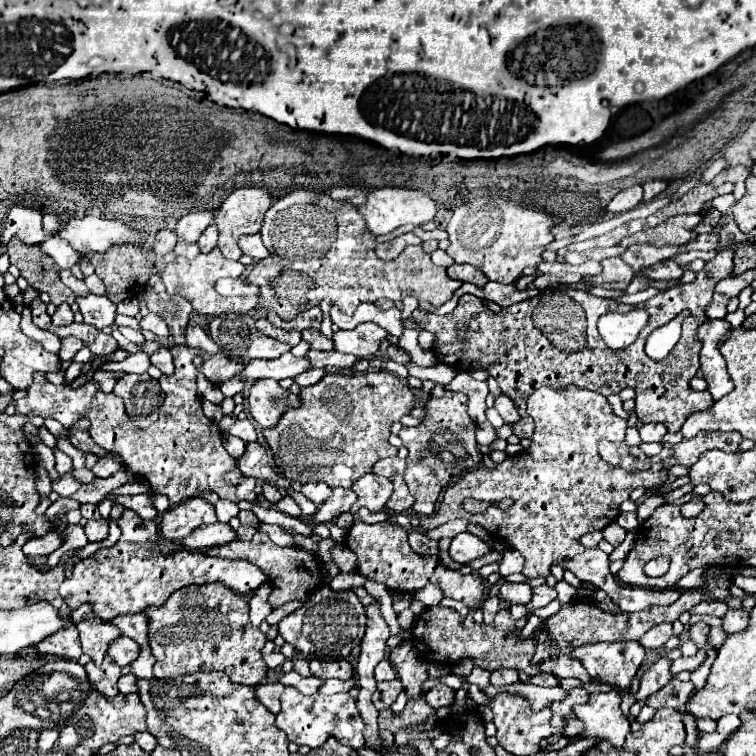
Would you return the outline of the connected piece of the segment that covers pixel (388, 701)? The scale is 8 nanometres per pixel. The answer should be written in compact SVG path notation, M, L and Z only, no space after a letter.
M394 678L390 682L378 682L378 688L376 688L374 696L372 696L372 702L374 702L374 706L378 710L386 710L386 708L392 706L392 702L396 700L396 696L402 690L404 690L404 686L402 686L402 682L398 678Z

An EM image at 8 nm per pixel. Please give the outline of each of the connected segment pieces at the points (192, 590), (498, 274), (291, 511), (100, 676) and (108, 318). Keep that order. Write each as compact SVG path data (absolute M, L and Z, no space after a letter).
M220 582L176 590L162 606L146 608L144 614L148 616L148 638L156 658L156 678L222 670L236 684L258 686L268 680L268 666L262 660L266 638L250 626L246 598Z
M484 196L454 210L450 224L446 228L450 240L446 252L454 258L454 262L466 262L482 270L488 280L512 284L518 280L524 268L536 268L536 264L542 262L544 244L554 240L550 228L552 220L544 212L528 210L496 196Z
M284 496L284 498L280 498L278 500L278 504L274 502L272 504L272 508L276 508L276 510L280 510L280 512L284 512L284 514L288 514L288 516L300 516L300 508L298 508L298 504L290 498L290 496Z
M110 656L104 658L102 666L96 666L94 662L88 662L84 668L88 672L88 680L90 680L92 688L98 690L104 698L114 698L118 694L118 679L122 672Z
M90 294L86 297L77 297L76 303L80 306L84 322L92 324L100 330L110 326L116 318L116 304L112 300L108 300L106 296Z

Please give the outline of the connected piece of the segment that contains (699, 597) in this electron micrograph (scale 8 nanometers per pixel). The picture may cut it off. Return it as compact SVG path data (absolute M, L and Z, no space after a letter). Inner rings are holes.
M686 590L678 602L670 606L654 606L650 610L642 612L632 612L632 614L610 614L604 612L594 600L588 602L586 598L582 600L572 600L568 604L562 604L560 612L552 614L546 622L546 630L536 632L536 652L532 656L532 666L536 666L540 672L550 672L558 678L578 678L582 682L590 682L590 676L586 674L584 666L580 660L572 658L570 652L582 644L588 642L606 642L606 640L640 640L652 626L662 624L662 622L674 622L680 612L688 612L694 604L702 602L704 594L696 590Z

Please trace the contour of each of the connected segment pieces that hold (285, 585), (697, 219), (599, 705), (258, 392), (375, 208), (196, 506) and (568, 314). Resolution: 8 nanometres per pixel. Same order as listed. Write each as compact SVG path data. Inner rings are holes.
M256 532L254 538L248 542L236 538L224 546L212 548L212 556L240 558L240 560L248 560L248 562L256 564L266 574L266 584L272 588L272 592L268 596L268 604L274 608L278 608L290 600L308 602L310 594L324 584L324 564L320 562L320 558L314 552L298 548L298 546L280 548L268 538L266 532Z
M682 214L672 216L658 224L656 228L648 228L644 232L626 236L620 246L632 246L632 244L648 244L648 246L686 246L690 240L694 240L698 234L694 228L702 222L700 214Z
M616 690L590 694L586 704L574 708L574 714L584 722L584 738L596 738L600 742L610 742L614 748L622 748L630 732L630 720L620 710L620 694Z
M258 380L250 388L248 406L260 428L270 428L282 416L282 410L298 406L298 396L280 388L276 380Z
M378 188L372 190L366 198L366 202L362 206L358 206L358 212L364 216L368 230L374 236L382 236L382 234L390 234L394 232L398 226L402 224L412 224L412 226L422 226L426 222L430 222L436 214L436 204L434 200L420 192L420 190L406 190L406 188Z
M200 496L180 502L162 514L160 534L166 540L180 540L190 536L202 524L214 524L216 512L214 506L202 500Z
M722 250L716 254L714 260L706 262L704 270L698 272L698 278L692 284L678 284L670 290L664 290L660 294L656 294L654 298L650 298L644 304L638 306L628 306L628 310L634 308L646 308L650 312L650 322L648 326L640 332L638 342L634 342L632 346L628 346L622 352L612 352L600 338L598 328L596 328L596 320L602 316L602 312L610 312L610 310L618 310L620 302L616 300L608 300L608 298L596 298L588 292L580 292L580 290L572 290L572 288L560 288L560 290L544 290L542 294L538 294L536 298L512 304L508 308L502 308L498 314L494 314L480 298L472 296L472 294L464 294L458 300L458 306L454 308L454 312L446 314L446 316L438 316L432 312L424 312L422 308L416 308L412 312L412 318L428 332L432 332L436 336L432 352L436 354L438 362L454 368L456 372L472 372L472 370L486 370L490 376L496 378L498 386L502 388L502 392L512 398L518 404L518 412L520 412L520 420L512 426L514 434L518 438L532 438L534 434L534 420L526 414L526 398L532 390L536 390L538 386L566 386L566 384L578 384L578 386L586 386L588 390L600 392L602 396L610 396L610 394L618 394L622 388L635 388L636 393L636 414L638 420L643 424L651 422L662 422L668 432L678 432L682 428L682 422L688 418L690 412L698 412L698 410L706 410L714 404L712 396L708 392L694 392L690 388L690 380L696 376L698 368L700 368L700 346L698 346L698 338L696 338L696 328L706 322L706 314L704 308L712 302L712 294L714 294L714 286L718 284L718 280L732 276L734 272L734 264L732 264L734 252L732 250ZM682 310L690 310L690 316L682 322L682 336L678 340L678 344L672 348L672 352L668 354L668 358L656 362L650 360L644 352L644 342L646 336L660 328L662 324L670 322L676 314L680 314ZM464 330L468 336L460 338L458 332Z

